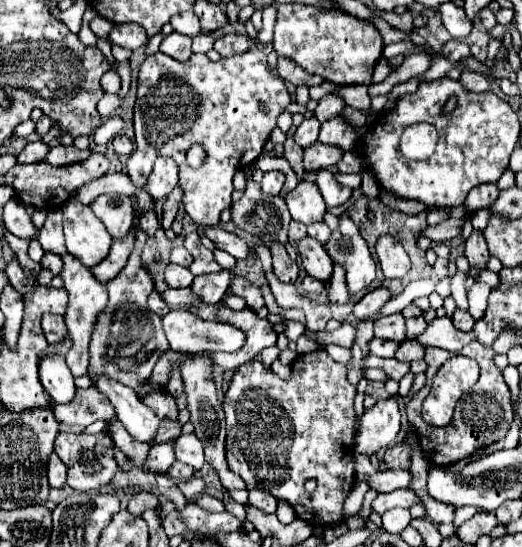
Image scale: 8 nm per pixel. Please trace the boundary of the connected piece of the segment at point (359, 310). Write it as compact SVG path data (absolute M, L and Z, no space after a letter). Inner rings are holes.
M380 286L380 288L368 292L362 300L358 300L358 302L354 304L354 316L356 316L356 318L366 318L368 314L380 310L388 300L390 300L390 290Z

